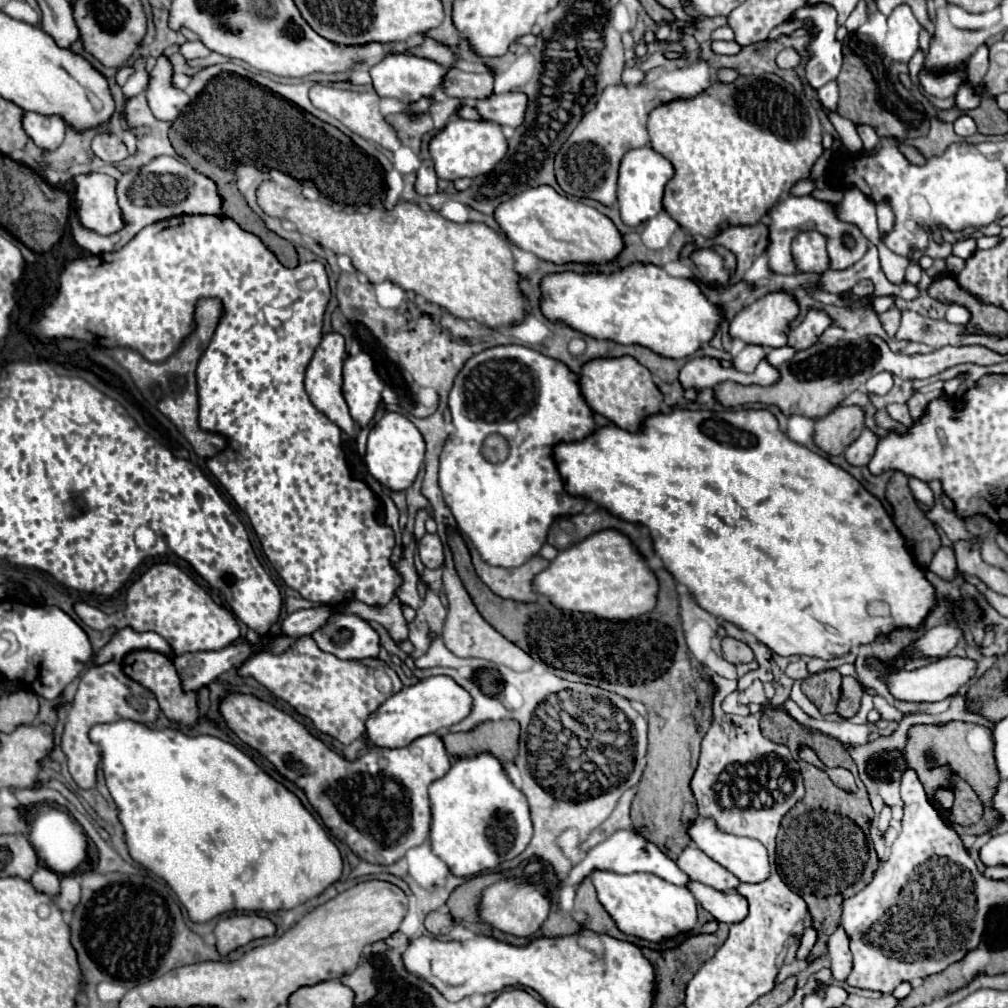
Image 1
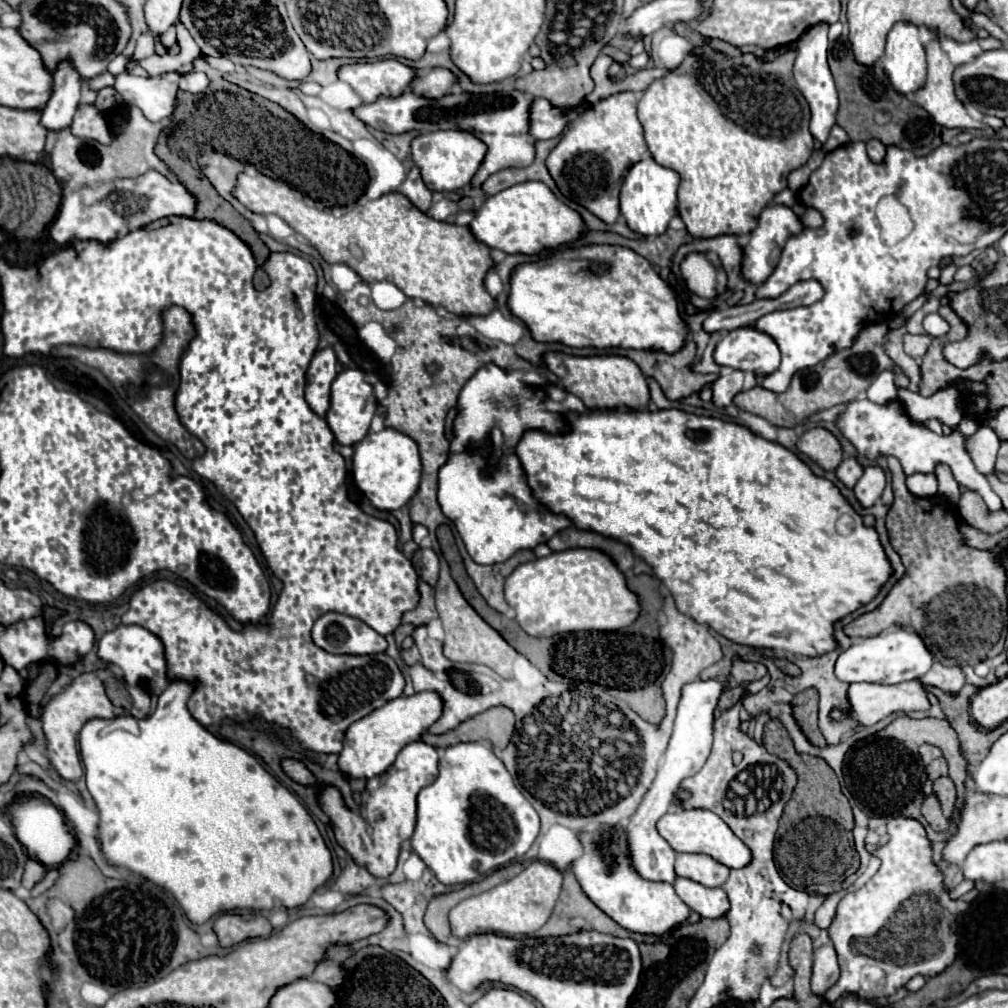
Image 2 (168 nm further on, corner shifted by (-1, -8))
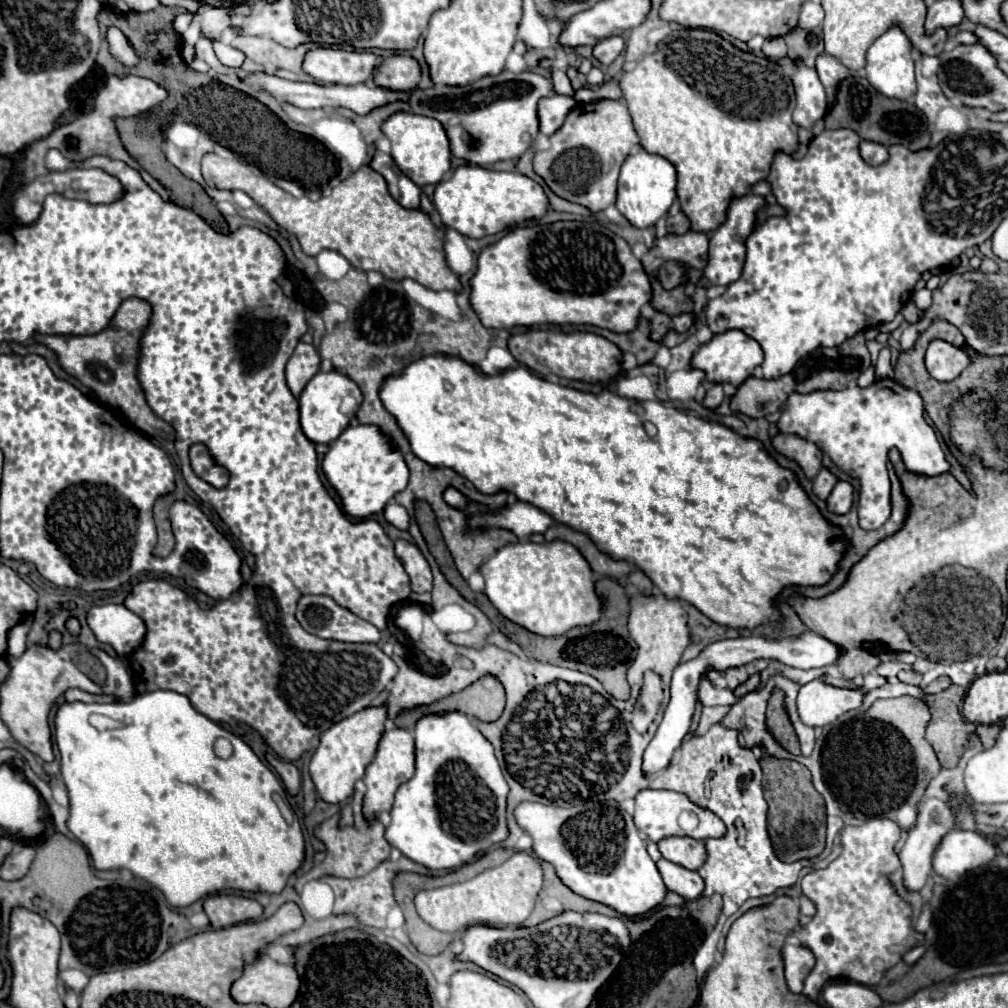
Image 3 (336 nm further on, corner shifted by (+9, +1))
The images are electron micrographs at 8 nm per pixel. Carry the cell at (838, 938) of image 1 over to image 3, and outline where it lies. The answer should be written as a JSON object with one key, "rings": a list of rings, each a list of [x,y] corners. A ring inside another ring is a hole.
{"rings":[[[794,940],[784,942],[782,958],[784,958],[784,976],[786,976],[788,990],[800,994],[804,986],[804,976],[808,976],[816,960],[812,960],[812,952],[800,948],[800,944],[796,944]]]}

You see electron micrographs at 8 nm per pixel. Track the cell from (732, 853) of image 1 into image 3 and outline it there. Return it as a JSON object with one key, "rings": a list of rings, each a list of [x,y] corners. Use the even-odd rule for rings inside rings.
{"rings":[[[644,788],[636,794],[634,824],[652,842],[662,840],[664,836],[690,836],[694,840],[706,840],[706,838],[724,836],[724,832],[726,832],[726,828],[718,816],[714,816],[712,812],[708,812],[704,808],[698,808],[686,796],[680,796],[678,792],[650,790],[650,788]]]}

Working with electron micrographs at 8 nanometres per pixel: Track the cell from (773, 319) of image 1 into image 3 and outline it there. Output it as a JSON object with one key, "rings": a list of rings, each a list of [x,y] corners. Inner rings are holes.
{"rings":[[[732,330],[732,332],[724,332],[720,336],[714,336],[708,344],[700,346],[698,352],[692,356],[692,368],[702,370],[710,384],[730,382],[732,386],[738,388],[748,376],[752,376],[754,368],[760,366],[762,360],[764,360],[764,352],[762,352],[760,344],[756,344],[756,340],[752,340],[750,336],[744,336],[744,332]]]}

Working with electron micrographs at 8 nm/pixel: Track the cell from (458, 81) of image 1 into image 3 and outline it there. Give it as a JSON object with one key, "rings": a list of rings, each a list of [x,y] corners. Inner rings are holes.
{"rings":[[[388,56],[382,58],[374,72],[372,80],[376,86],[394,90],[394,92],[408,92],[420,82],[420,66],[412,56]]]}

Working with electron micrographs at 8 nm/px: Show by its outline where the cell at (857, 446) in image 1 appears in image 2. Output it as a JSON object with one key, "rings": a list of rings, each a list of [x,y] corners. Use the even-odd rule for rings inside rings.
{"rings":[[[848,457],[840,463],[840,467],[836,469],[836,475],[846,487],[854,487],[858,483],[858,479],[862,477],[862,471],[864,471],[864,467],[858,463],[858,459]]]}

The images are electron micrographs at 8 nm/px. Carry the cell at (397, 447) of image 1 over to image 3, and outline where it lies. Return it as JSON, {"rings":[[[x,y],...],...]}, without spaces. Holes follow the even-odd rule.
{"rings":[[[364,424],[348,426],[334,442],[328,444],[328,452],[322,460],[322,472],[326,474],[328,484],[338,494],[342,512],[352,518],[368,518],[380,512],[396,492],[404,490],[408,484],[408,466],[404,458],[376,428]]]}

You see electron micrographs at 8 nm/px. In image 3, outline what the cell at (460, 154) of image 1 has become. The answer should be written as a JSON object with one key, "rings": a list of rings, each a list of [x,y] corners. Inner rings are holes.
{"rings":[[[394,112],[382,122],[382,132],[392,144],[392,160],[414,184],[438,184],[444,172],[450,170],[450,146],[442,124],[428,116],[410,112]]]}

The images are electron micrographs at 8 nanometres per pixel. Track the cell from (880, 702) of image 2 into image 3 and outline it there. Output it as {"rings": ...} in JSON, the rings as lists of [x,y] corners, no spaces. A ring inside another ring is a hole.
{"rings":[[[868,674],[864,678],[864,684],[860,686],[860,690],[834,688],[820,680],[806,682],[800,686],[798,696],[796,696],[798,718],[806,726],[822,728],[822,726],[834,722],[844,712],[858,708],[862,704],[862,696],[868,690],[884,686],[884,684],[886,684],[886,678],[876,676],[876,674]]]}

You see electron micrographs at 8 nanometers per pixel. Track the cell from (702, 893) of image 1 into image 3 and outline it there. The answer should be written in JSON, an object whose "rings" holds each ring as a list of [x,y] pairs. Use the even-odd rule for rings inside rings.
{"rings":[[[660,858],[656,862],[662,878],[664,878],[664,884],[670,892],[676,892],[680,894],[682,898],[686,900],[694,900],[694,898],[700,898],[702,896],[702,890],[704,890],[704,880],[700,880],[700,874],[694,872],[694,870],[688,870],[680,864],[674,864],[670,860],[664,860]]]}

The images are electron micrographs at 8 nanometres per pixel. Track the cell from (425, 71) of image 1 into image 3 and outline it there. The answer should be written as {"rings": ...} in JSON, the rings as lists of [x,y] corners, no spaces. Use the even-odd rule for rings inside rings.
{"rings":[[[336,48],[308,50],[302,62],[302,72],[314,78],[318,84],[360,84],[372,78],[376,56],[370,52],[346,52]]]}

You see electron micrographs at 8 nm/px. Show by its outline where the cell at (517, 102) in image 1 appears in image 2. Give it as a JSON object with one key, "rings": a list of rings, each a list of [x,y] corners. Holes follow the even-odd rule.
{"rings":[[[532,99],[530,105],[530,137],[532,139],[552,139],[556,135],[560,135],[560,131],[566,127],[566,121],[570,121],[570,117],[576,117],[576,113],[580,113],[582,109],[564,115],[564,113],[554,113],[554,109],[550,109],[550,103],[546,99]]]}

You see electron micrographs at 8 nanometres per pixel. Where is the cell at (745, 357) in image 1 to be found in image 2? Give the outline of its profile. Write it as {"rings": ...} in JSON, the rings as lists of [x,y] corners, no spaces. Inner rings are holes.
{"rings":[[[734,369],[726,375],[720,375],[714,385],[712,385],[712,403],[716,407],[726,407],[732,403],[732,397],[742,389],[742,381],[744,381],[744,371]]]}

